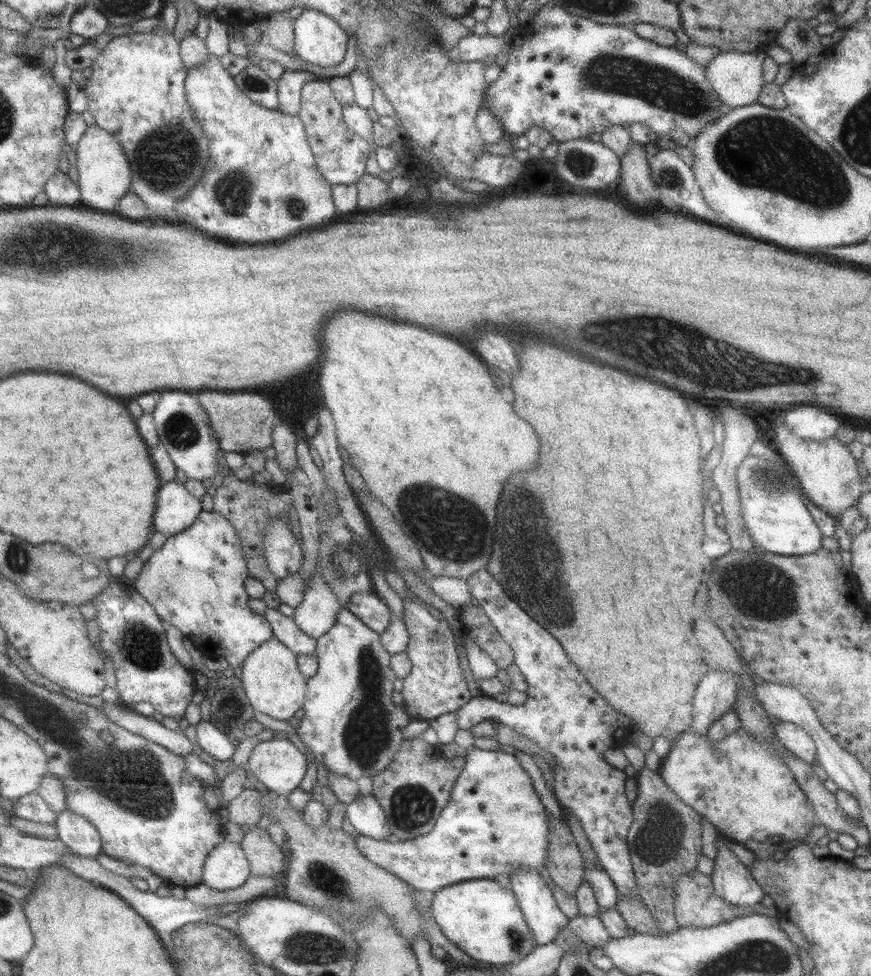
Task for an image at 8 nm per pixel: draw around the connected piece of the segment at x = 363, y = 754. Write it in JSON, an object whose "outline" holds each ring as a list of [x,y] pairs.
{"outline":[[[343,606],[341,610],[337,611],[337,619],[335,619],[328,632],[316,638],[315,658],[318,664],[317,672],[311,678],[306,679],[305,702],[301,706],[304,713],[303,718],[299,720],[298,726],[295,728],[295,734],[301,739],[303,745],[311,750],[313,757],[315,757],[315,763],[323,764],[329,773],[337,774],[353,781],[356,781],[361,776],[372,778],[375,774],[382,772],[391,763],[395,752],[403,742],[403,728],[410,722],[410,718],[404,708],[395,704],[391,699],[393,691],[392,682],[396,676],[390,669],[390,654],[381,645],[379,633],[365,626],[363,621],[359,620]]]}

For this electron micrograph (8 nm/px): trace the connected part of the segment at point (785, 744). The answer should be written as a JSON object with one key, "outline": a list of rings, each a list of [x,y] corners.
{"outline":[[[783,722],[774,726],[774,733],[779,744],[803,763],[816,760],[816,751],[811,736],[793,722]]]}

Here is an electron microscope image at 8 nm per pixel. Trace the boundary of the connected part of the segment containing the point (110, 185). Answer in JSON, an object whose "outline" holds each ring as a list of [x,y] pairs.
{"outline":[[[91,125],[84,130],[77,141],[75,154],[78,174],[76,185],[81,202],[103,212],[115,210],[119,199],[130,191],[131,184],[131,168],[119,142],[113,138],[113,134],[107,134],[101,128]]]}

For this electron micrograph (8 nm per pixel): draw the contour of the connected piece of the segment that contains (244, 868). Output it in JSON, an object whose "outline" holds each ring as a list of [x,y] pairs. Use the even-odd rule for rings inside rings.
{"outline":[[[223,840],[205,858],[201,883],[213,891],[238,888],[250,876],[250,866],[240,843]]]}

